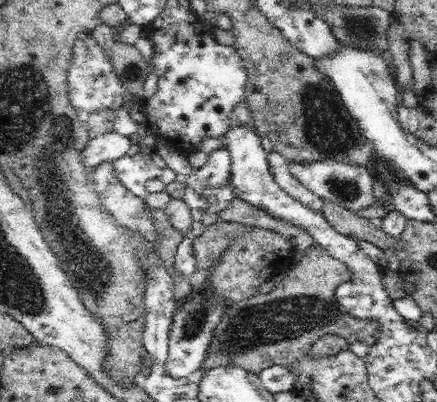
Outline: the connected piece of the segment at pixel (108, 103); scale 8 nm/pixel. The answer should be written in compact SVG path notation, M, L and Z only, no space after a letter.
M82 36L74 41L71 63L67 72L67 95L74 107L91 112L97 110L120 109L132 97L132 93L127 91L114 72L109 54L90 36Z

